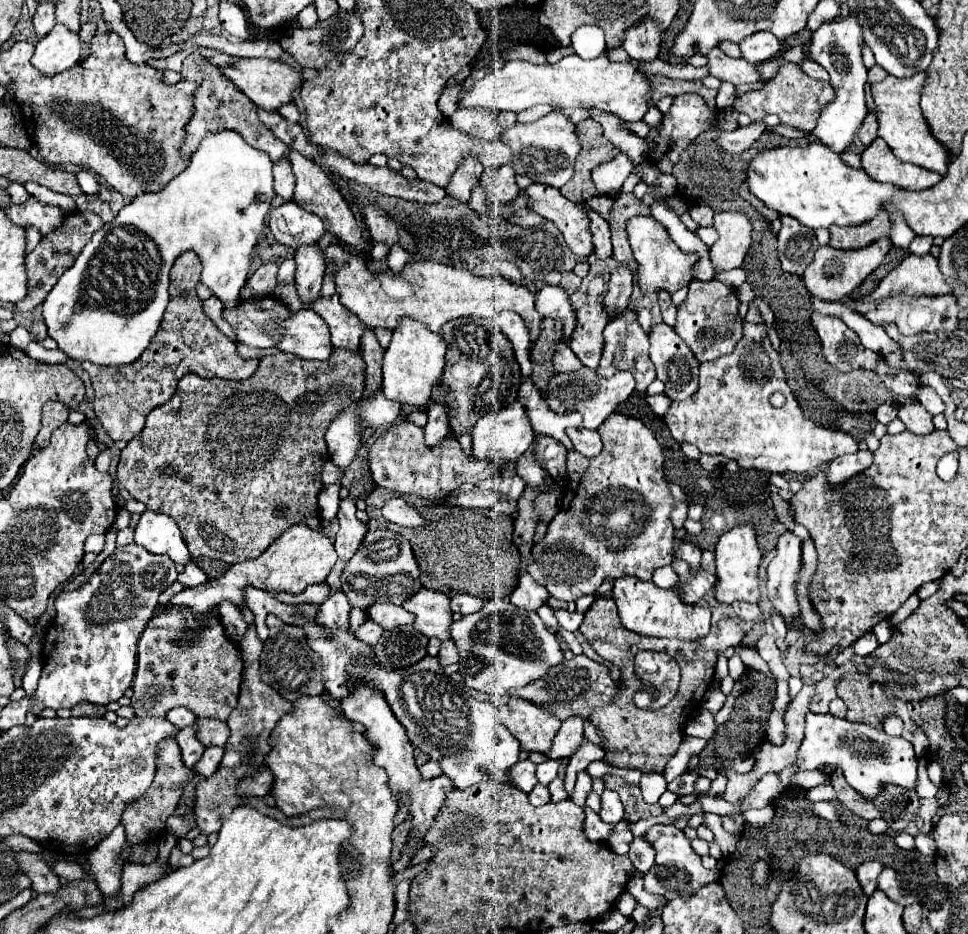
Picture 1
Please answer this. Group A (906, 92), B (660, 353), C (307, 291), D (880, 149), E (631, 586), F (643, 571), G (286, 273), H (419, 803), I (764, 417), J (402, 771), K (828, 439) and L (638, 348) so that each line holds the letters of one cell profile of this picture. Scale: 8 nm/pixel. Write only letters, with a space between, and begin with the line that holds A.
A
B
C
D
E
F
G
H J
I K
L

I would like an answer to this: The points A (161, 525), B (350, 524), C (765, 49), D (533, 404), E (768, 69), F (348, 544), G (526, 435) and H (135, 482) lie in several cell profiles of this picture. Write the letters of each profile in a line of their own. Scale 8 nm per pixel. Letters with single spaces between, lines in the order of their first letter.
A
B F
C
D
E
G
H

